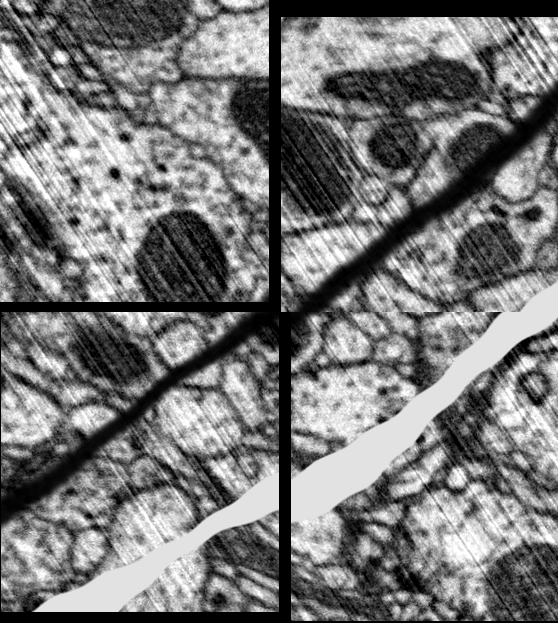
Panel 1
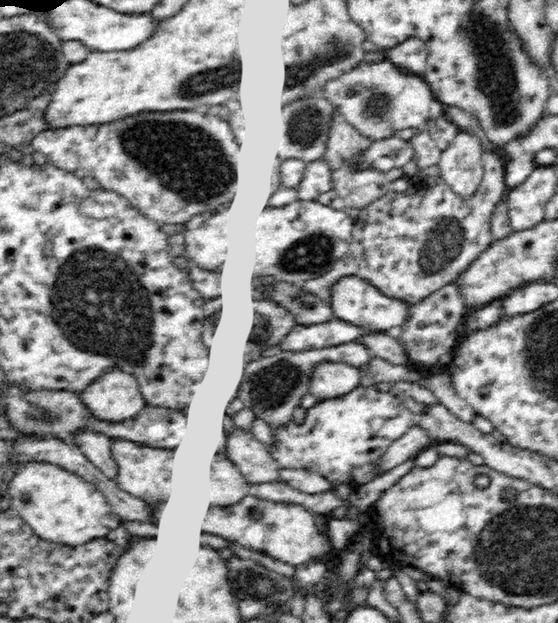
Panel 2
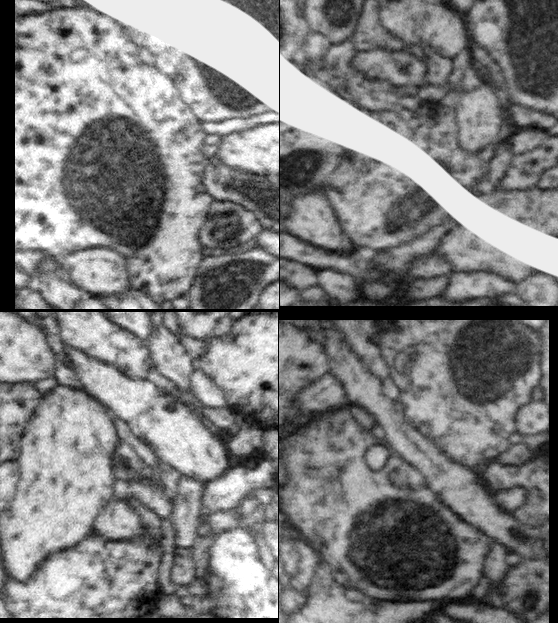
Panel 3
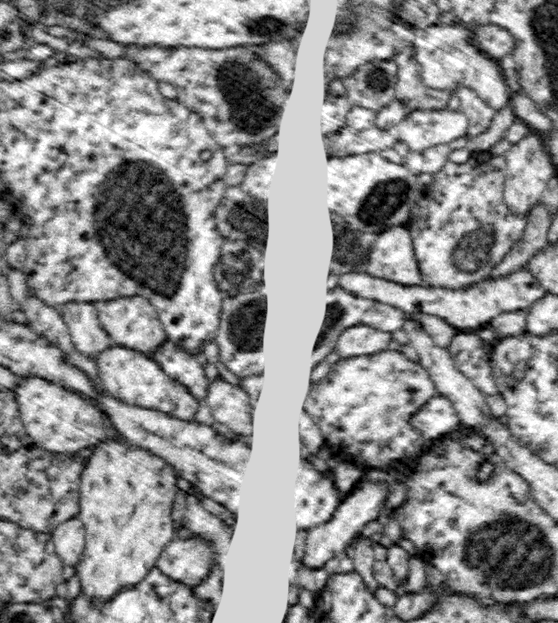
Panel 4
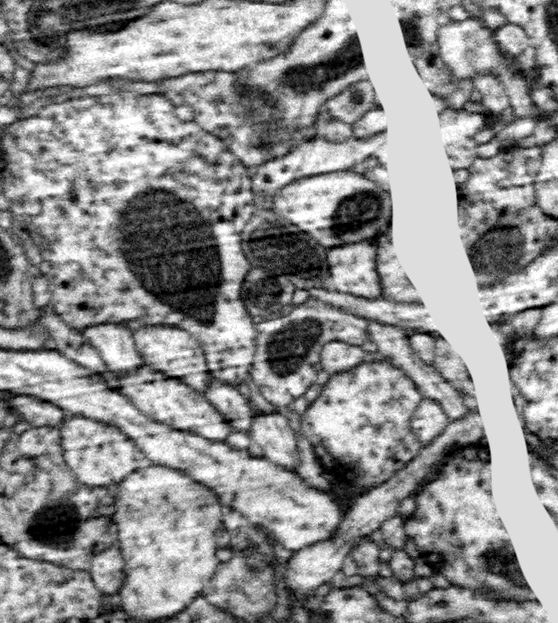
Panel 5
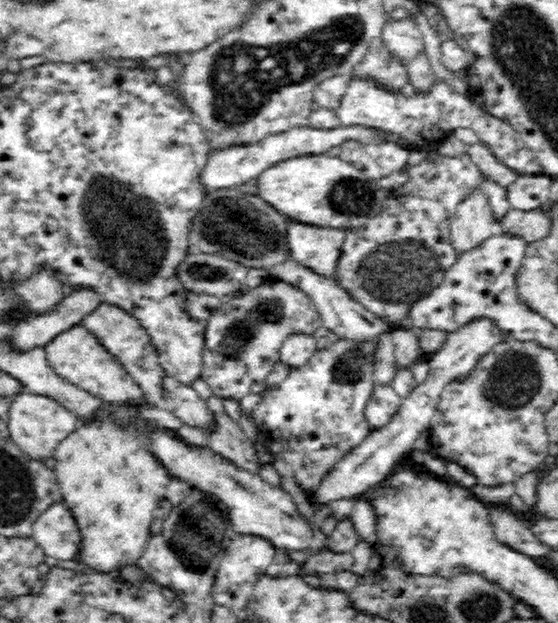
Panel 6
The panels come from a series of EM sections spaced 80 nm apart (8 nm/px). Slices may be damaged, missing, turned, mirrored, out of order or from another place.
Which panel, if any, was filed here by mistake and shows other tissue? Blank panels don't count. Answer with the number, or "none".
none

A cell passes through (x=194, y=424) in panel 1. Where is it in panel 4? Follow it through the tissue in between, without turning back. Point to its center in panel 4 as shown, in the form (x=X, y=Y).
(x=131, y=375)

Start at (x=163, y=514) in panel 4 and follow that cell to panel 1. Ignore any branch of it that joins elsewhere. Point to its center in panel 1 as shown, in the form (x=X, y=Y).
(x=156, y=538)

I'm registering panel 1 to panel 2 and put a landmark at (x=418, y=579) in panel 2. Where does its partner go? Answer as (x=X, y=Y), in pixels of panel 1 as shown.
(x=437, y=606)

